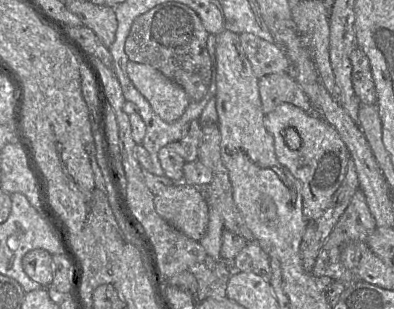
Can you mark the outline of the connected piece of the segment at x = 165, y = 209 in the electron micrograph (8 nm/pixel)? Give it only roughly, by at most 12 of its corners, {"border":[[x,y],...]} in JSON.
{"border":[[174,182],[154,196],[171,226],[200,241],[209,222],[201,190]]}

